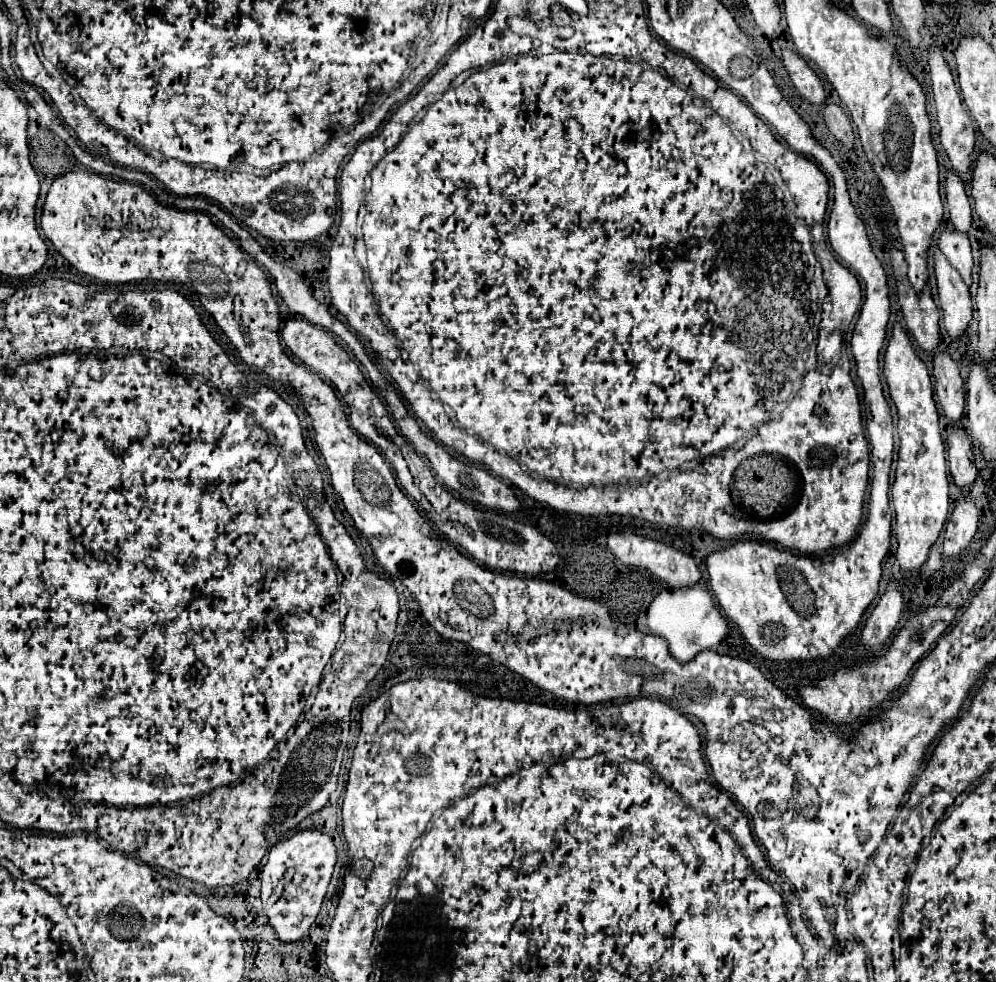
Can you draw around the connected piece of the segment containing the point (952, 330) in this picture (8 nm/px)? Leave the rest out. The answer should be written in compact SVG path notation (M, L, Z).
M942 252L934 254L934 276L938 284L940 308L944 314L944 326L952 340L958 340L972 320L970 290L962 282L958 270L950 266Z

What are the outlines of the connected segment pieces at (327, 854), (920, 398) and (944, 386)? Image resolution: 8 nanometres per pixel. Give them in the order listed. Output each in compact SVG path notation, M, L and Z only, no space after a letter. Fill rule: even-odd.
M316 828L300 830L290 838L278 840L274 844L274 848L268 854L268 862L260 874L260 880L264 890L262 900L266 904L266 914L282 942L296 942L310 930L326 896L334 864L336 846L328 834L322 834ZM276 888L284 888L284 892L278 898L274 896Z
M894 324L892 328L892 336L884 352L884 378L888 382L890 398L898 412L900 438L898 462L892 484L892 504L898 534L898 562L902 574L906 574L908 578L916 578L918 568L928 558L928 550L936 542L948 518L948 468L928 368L916 354L902 324Z
M942 350L934 352L934 380L936 380L936 394L938 400L946 412L946 416L958 424L964 416L966 406L966 392L964 392L964 380L960 376L958 364L952 360L952 356Z

